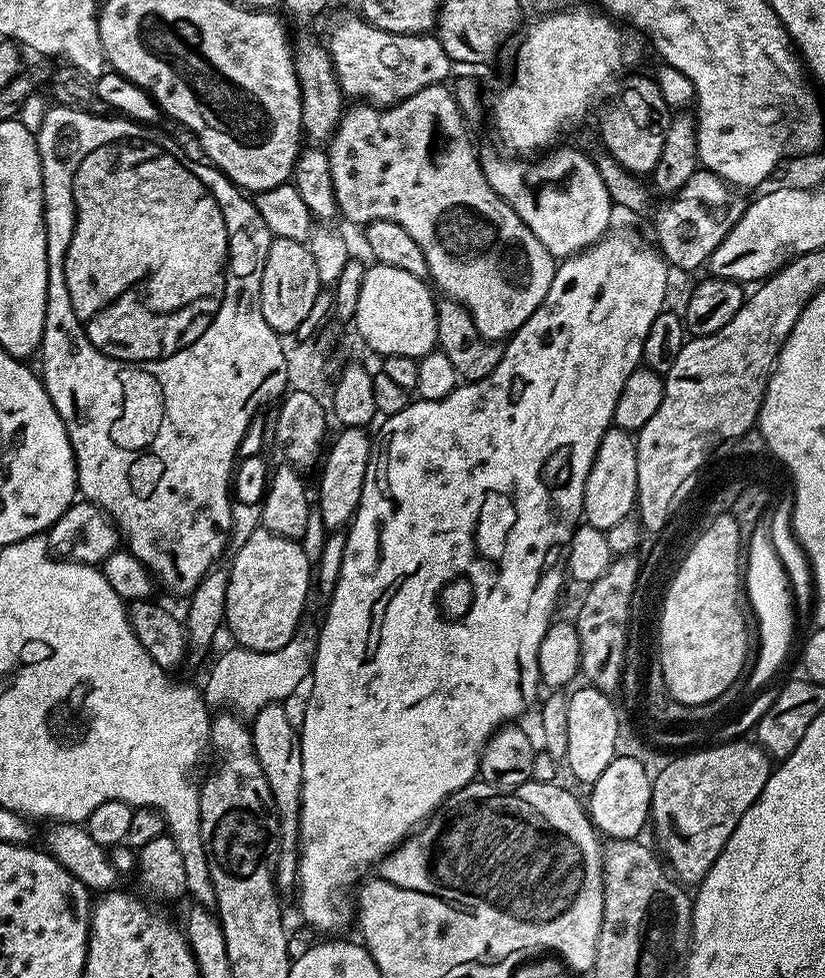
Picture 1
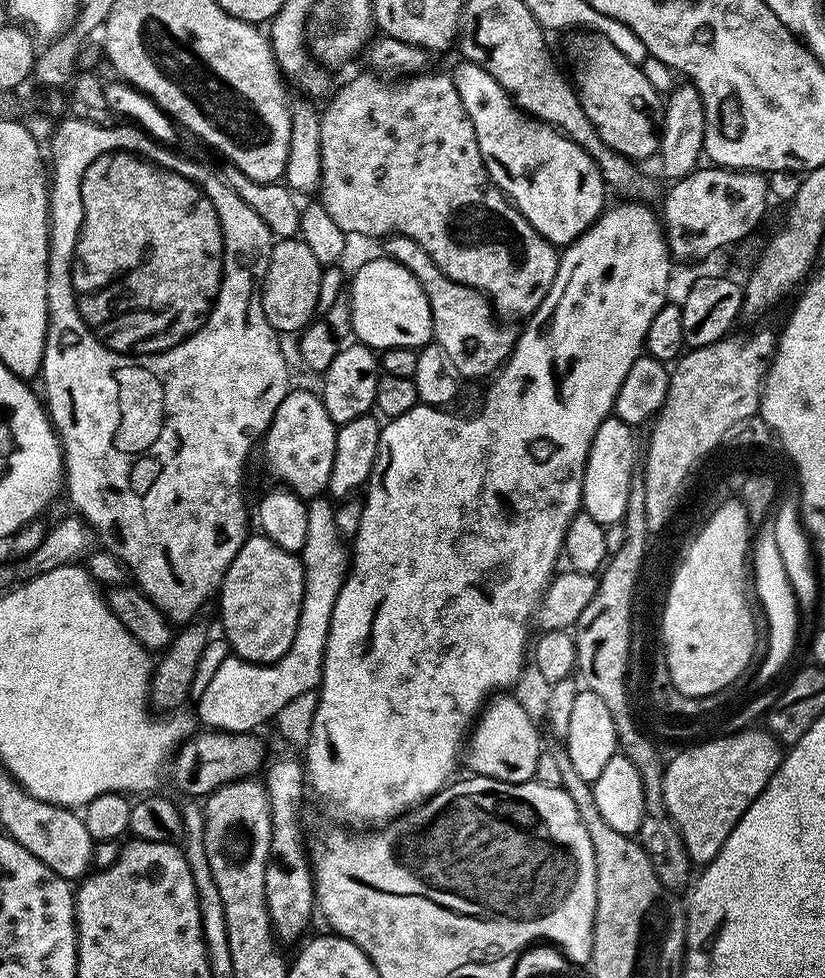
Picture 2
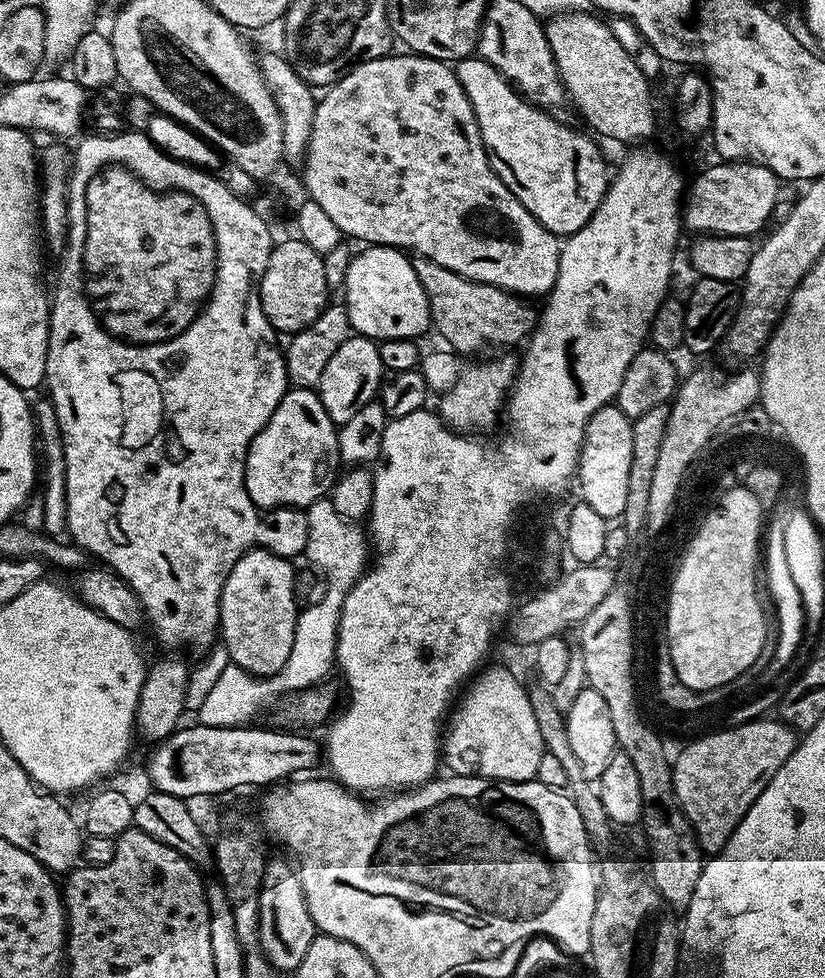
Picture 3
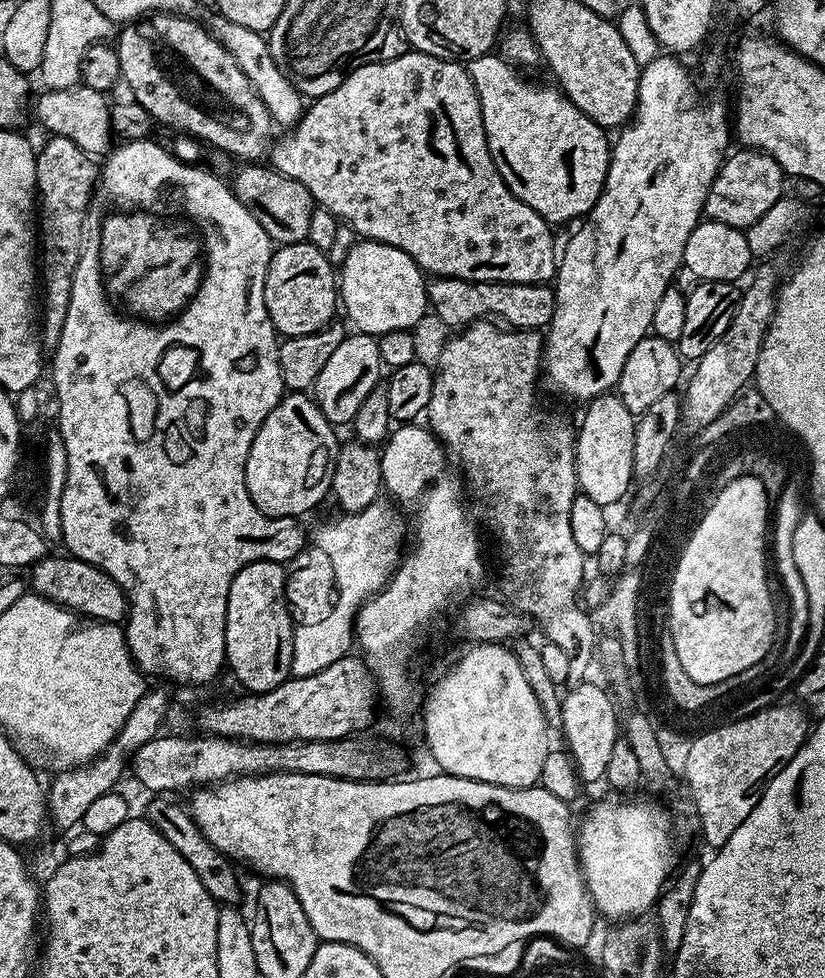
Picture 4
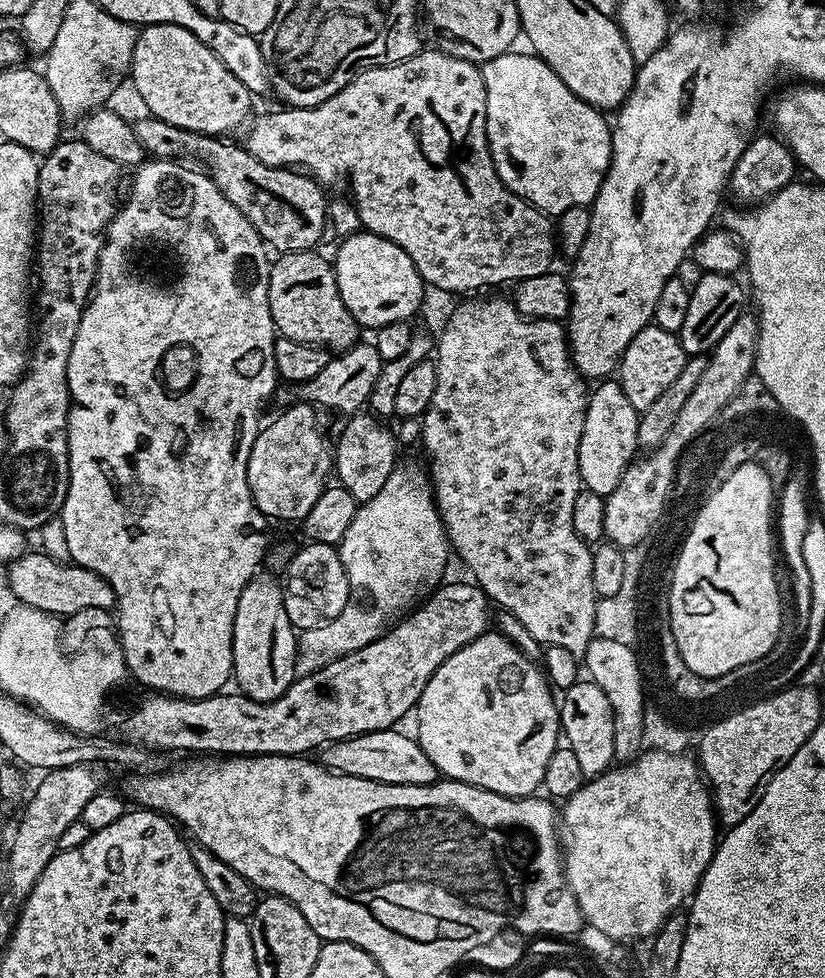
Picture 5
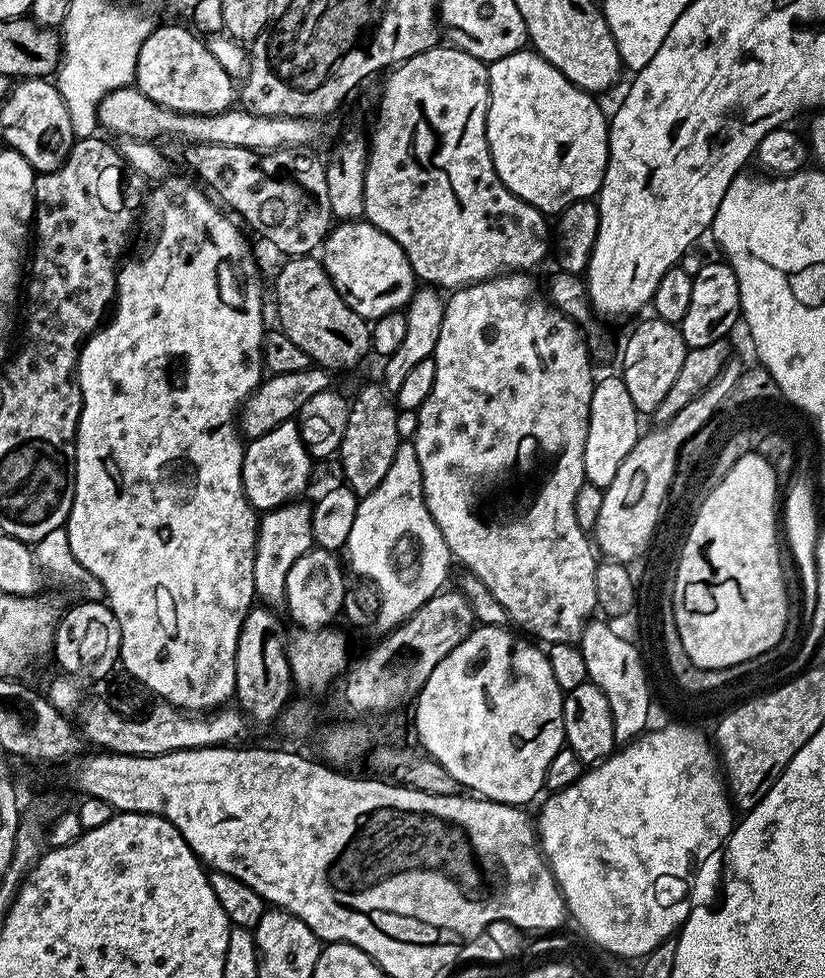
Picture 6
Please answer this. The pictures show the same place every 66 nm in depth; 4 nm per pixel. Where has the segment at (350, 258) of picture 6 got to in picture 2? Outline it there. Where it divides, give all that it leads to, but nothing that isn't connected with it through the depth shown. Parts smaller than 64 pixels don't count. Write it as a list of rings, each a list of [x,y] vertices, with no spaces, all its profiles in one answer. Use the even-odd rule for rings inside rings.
[[[383,254],[377,256],[377,260],[366,261],[350,276],[352,336],[373,350],[394,346],[419,350],[432,340],[428,296],[422,290],[418,278],[414,278],[414,274],[406,270],[406,266],[402,266],[397,260],[389,260]]]

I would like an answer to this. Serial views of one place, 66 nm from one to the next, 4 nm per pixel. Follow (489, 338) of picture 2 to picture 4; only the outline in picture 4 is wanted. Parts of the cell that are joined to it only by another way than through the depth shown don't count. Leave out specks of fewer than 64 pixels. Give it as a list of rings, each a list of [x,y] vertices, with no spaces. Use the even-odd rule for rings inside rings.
[[[438,276],[429,279],[426,287],[431,311],[450,330],[463,330],[485,318],[499,318],[512,330],[544,330],[551,324],[556,309],[556,289],[548,284],[478,282]]]

